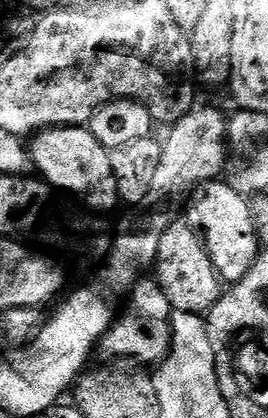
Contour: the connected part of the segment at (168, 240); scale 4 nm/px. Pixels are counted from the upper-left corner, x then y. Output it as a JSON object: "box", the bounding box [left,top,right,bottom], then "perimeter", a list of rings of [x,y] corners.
{"box":[154,219,222,314],"perimeter":[[[173,219],[161,235],[154,263],[154,279],[159,284],[166,302],[170,302],[173,312],[194,312],[206,314],[220,301],[222,281],[210,258],[208,248],[200,235],[187,222],[187,219]]]}

